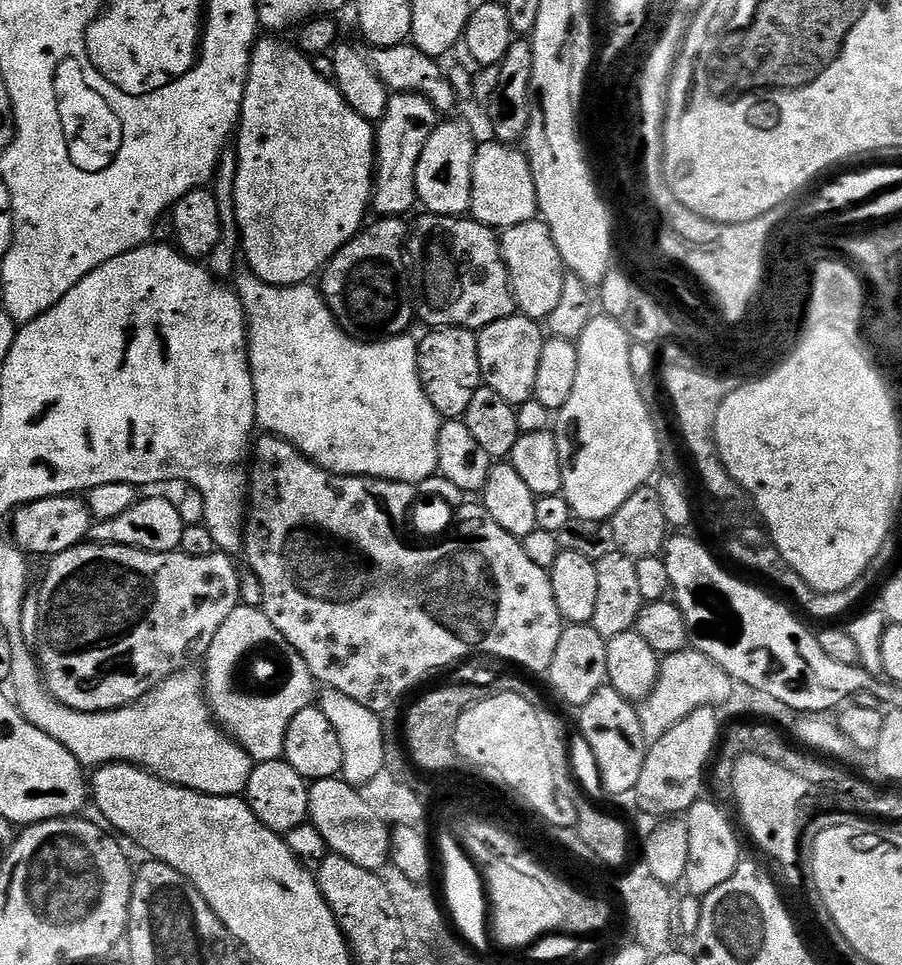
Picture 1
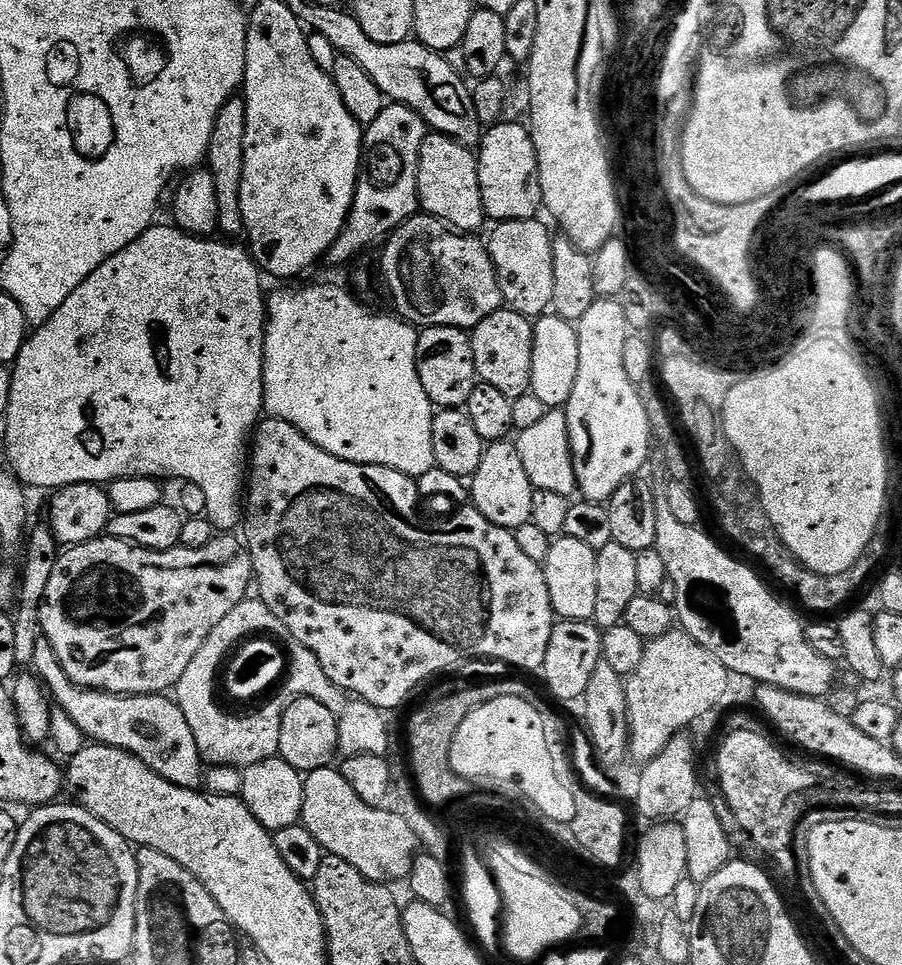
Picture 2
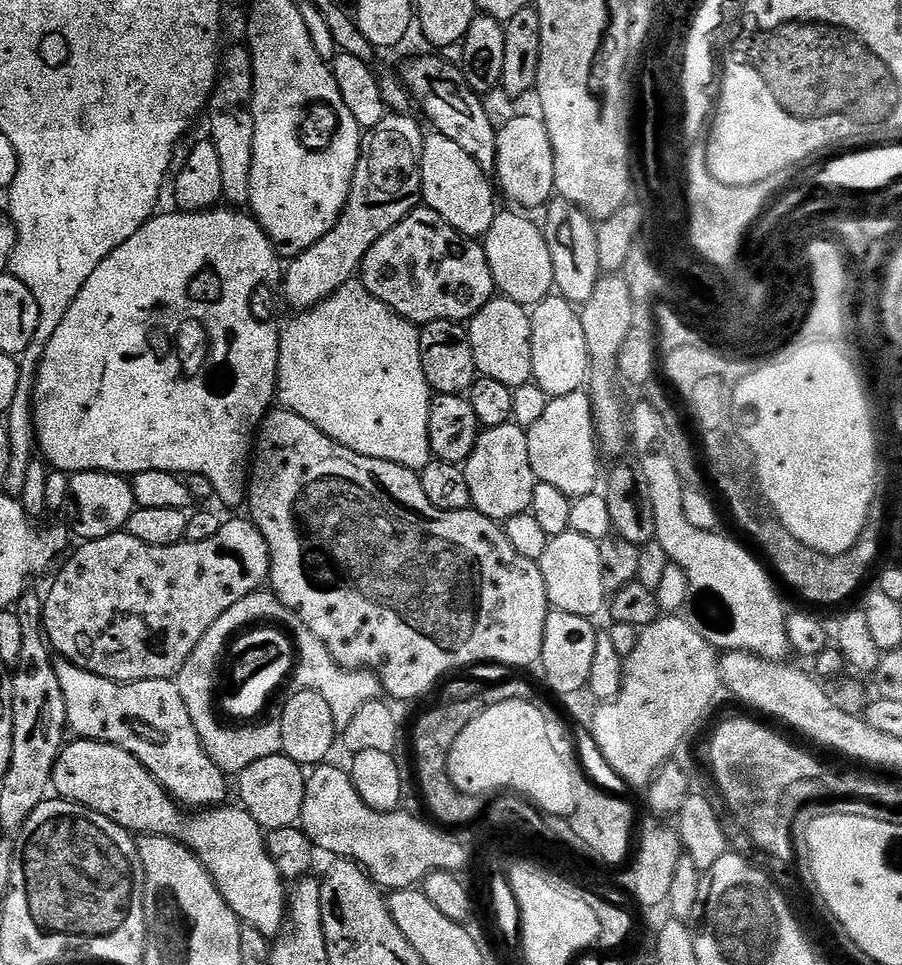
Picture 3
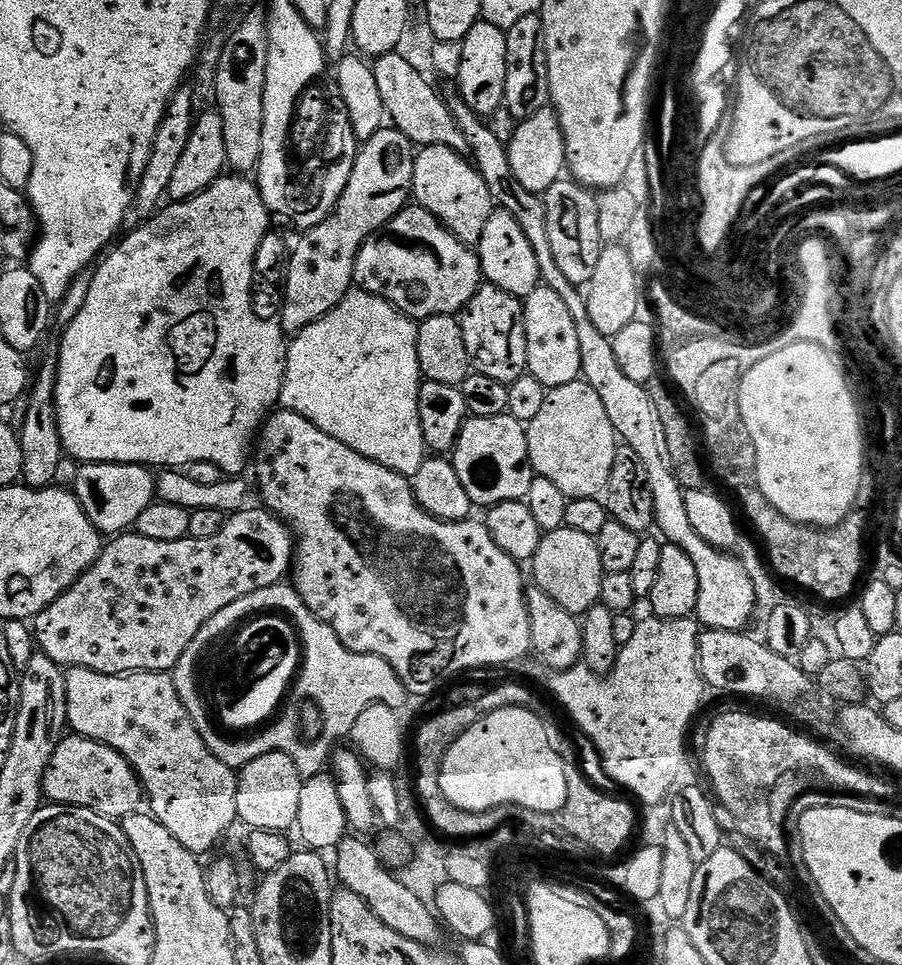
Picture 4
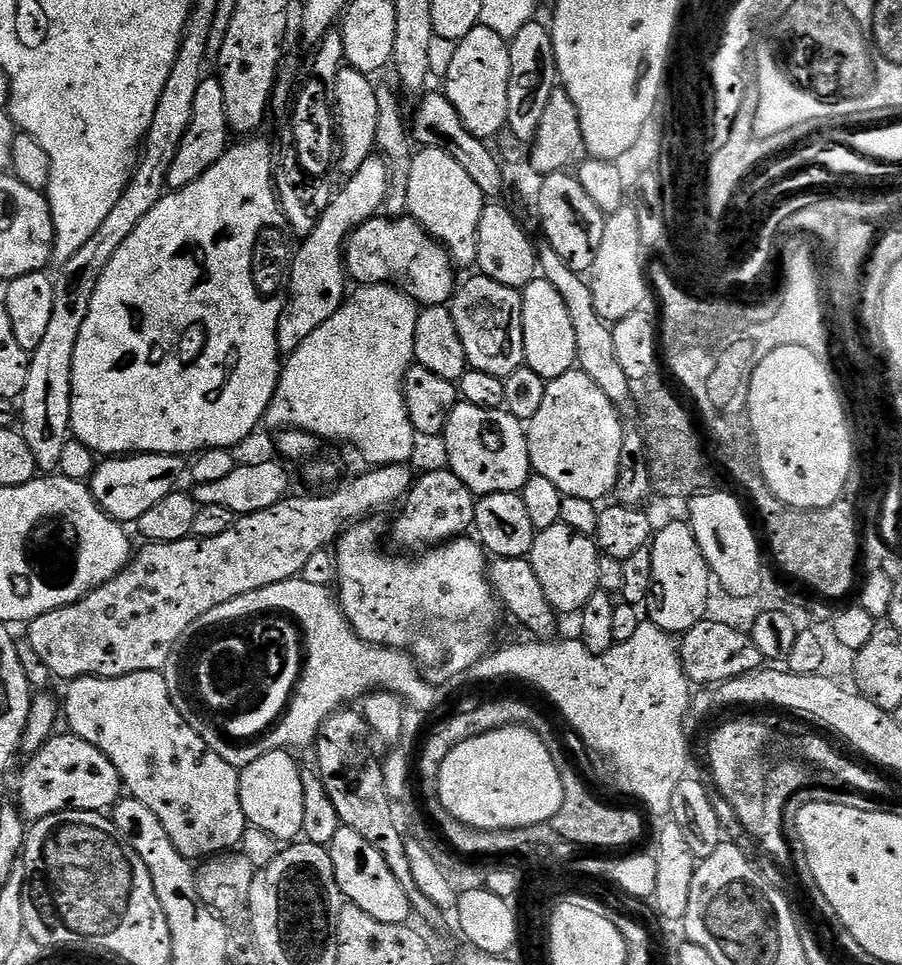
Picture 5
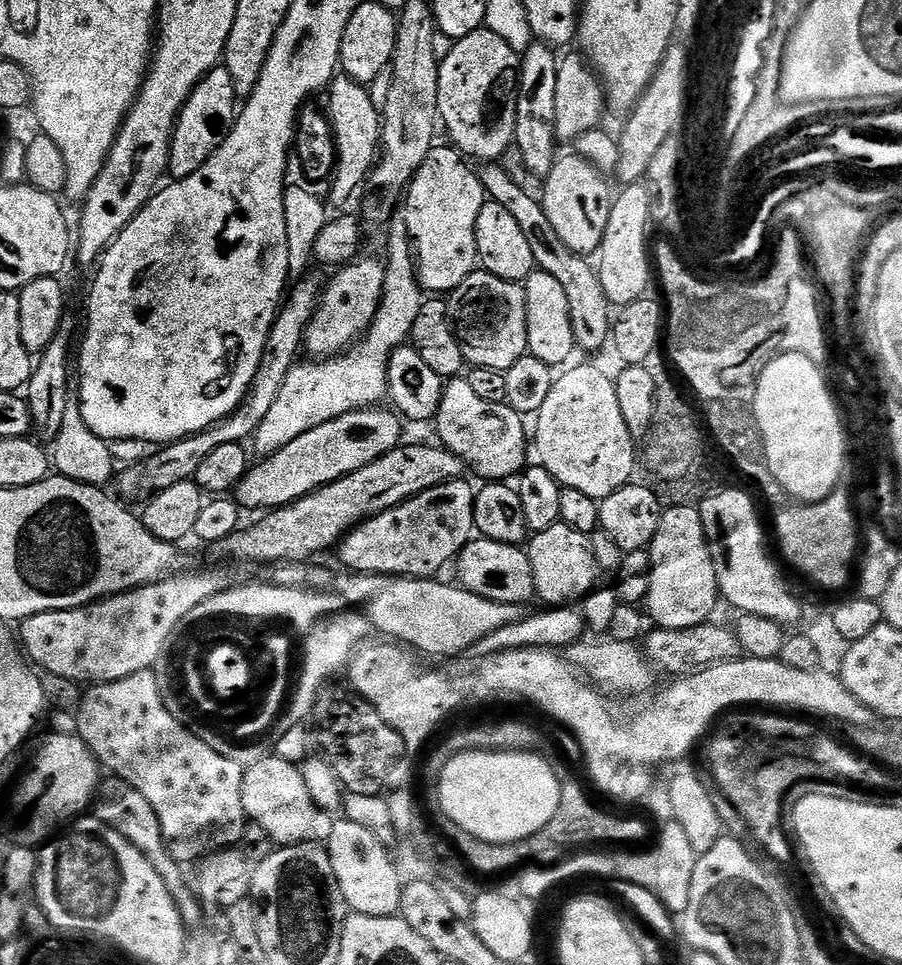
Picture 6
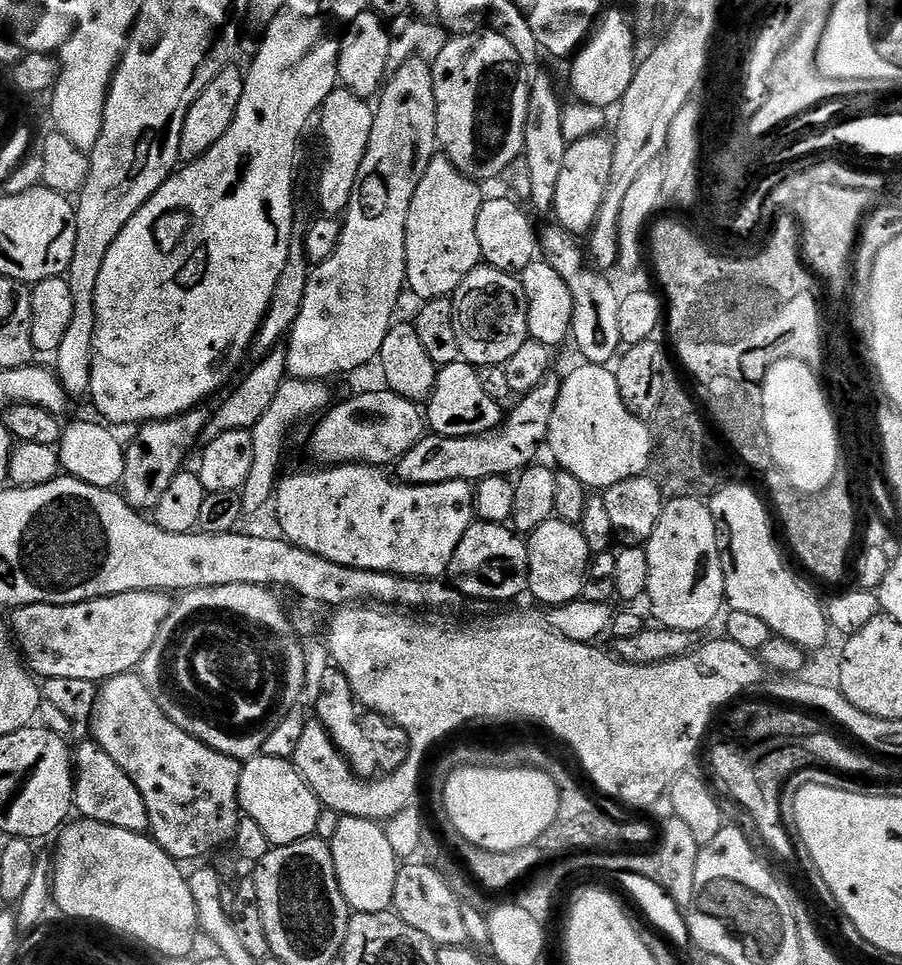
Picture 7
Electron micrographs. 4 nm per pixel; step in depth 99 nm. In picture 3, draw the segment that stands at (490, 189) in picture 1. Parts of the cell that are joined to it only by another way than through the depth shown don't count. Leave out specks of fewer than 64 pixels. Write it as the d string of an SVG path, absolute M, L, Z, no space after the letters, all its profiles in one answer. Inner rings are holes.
M517 114L510 122L506 122L506 126L499 128L496 134L494 180L499 191L504 191L514 203L521 204L516 205L521 209L543 209L548 201L553 199L556 192L554 156L548 131L539 115Z

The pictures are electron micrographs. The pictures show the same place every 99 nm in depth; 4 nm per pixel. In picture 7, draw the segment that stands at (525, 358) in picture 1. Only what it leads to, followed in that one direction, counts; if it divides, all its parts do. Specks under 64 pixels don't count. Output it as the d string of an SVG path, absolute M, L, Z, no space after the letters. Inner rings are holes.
M481 263L480 267L470 270L470 274L466 274L462 286L458 286L451 301L454 306L454 334L458 334L461 357L477 369L491 364L503 366L521 348L522 342L526 342L530 338L526 290L511 272L503 272L497 268L491 268L486 263Z

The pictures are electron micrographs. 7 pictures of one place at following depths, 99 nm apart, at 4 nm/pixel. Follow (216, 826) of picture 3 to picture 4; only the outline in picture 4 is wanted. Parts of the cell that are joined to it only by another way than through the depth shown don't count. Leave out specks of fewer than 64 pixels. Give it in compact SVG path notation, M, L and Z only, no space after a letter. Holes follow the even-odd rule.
M75 734L65 735L54 750L45 771L43 795L51 803L94 810L117 822L141 811L145 799L139 776L121 752Z

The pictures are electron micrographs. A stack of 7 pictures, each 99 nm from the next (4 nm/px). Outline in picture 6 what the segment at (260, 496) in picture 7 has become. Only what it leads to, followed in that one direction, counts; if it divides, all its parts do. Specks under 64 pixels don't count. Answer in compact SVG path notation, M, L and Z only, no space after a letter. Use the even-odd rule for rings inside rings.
M404 208L394 211L386 224L386 282L376 317L372 319L367 332L339 356L308 362L312 364L298 362L292 367L290 374L286 374L286 382L282 382L282 390L278 390L274 406L270 406L266 418L262 418L258 430L252 435L250 444L254 452L256 447L257 457L272 456L282 450L282 446L294 442L294 438L306 434L306 430L314 430L322 426L322 422L330 422L359 408L379 405L387 397L388 363L394 350L405 347L406 341L411 337L414 321L418 319L418 310L422 310L426 296L416 271Z

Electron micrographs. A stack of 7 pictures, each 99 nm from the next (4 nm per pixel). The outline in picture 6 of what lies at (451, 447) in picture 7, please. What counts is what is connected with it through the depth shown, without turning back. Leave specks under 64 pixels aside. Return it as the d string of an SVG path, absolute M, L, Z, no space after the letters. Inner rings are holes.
M401 443L399 448L382 454L370 466L362 466L362 470L354 470L354 474L346 474L302 498L298 498L287 508L273 508L261 518L257 524L241 527L229 540L224 541L222 548L232 556L245 556L248 560L257 560L263 566L282 564L285 562L304 562L308 556L316 556L327 548L335 549L340 541L356 527L371 521L372 517L380 515L388 508L398 506L434 486L442 486L451 480L459 480L465 475L466 465L446 447L439 443L408 444Z

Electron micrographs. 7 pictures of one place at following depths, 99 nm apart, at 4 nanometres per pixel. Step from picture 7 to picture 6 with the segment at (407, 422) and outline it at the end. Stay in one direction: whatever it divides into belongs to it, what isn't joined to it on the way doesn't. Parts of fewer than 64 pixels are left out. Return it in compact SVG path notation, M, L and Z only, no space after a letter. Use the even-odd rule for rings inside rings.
M388 406L359 408L330 422L322 422L322 426L306 430L306 434L282 446L282 450L256 462L260 464L253 463L237 482L234 499L244 510L287 508L298 498L346 474L354 474L354 470L362 470L362 466L370 466L370 462L382 458L382 454L399 448L405 439L404 427L405 421Z

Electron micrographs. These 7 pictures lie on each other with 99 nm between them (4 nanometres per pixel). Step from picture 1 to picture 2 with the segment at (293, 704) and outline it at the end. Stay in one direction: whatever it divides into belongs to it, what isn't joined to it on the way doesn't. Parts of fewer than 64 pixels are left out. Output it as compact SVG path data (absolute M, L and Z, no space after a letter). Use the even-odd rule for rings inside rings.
M245 598L214 630L210 630L210 638L202 642L202 650L194 654L190 661L190 666L186 666L186 674L182 674L180 681L176 683L174 689L174 699L182 714L186 714L186 722L190 722L190 730L194 730L194 738L198 742L198 750L201 756L209 765L222 768L236 768L243 770L254 766L254 762L266 762L279 757L280 747L278 746L278 734L282 734L282 714L290 706L293 697L281 694L273 698L269 704L261 706L257 712L252 712L249 716L235 716L232 712L220 708L216 701L216 688L218 692L218 677L225 667L224 648L232 644L232 640L240 640L247 632L252 631L273 631L274 634L281 635L288 639L291 648L290 670L286 680L300 680L300 695L306 698L314 698L314 702L322 702L326 710L340 713L346 703L346 694L326 674L322 671L322 665L318 658L314 658L314 653L306 650L298 638L294 638L286 626L282 626L270 606L266 606L259 598Z

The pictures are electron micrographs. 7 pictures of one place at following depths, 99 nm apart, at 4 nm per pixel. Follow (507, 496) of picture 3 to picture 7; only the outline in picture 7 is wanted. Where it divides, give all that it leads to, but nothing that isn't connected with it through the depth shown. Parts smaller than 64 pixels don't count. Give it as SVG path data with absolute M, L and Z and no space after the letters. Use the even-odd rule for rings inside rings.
M459 359L437 371L434 390L426 401L426 424L435 435L450 438L487 436L489 432L496 431L501 423L502 405L482 390L482 382L478 382L478 371L473 365Z

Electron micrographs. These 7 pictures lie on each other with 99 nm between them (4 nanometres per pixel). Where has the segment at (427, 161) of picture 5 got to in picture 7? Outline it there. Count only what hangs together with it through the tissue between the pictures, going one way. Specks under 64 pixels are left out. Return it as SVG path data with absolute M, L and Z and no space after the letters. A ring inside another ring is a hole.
M438 154L426 166L426 174L422 174L418 190L414 190L414 202L410 202L410 218L406 218L406 288L417 296L417 301L451 297L462 286L466 274L480 267L480 188L477 181L463 176L443 154Z

